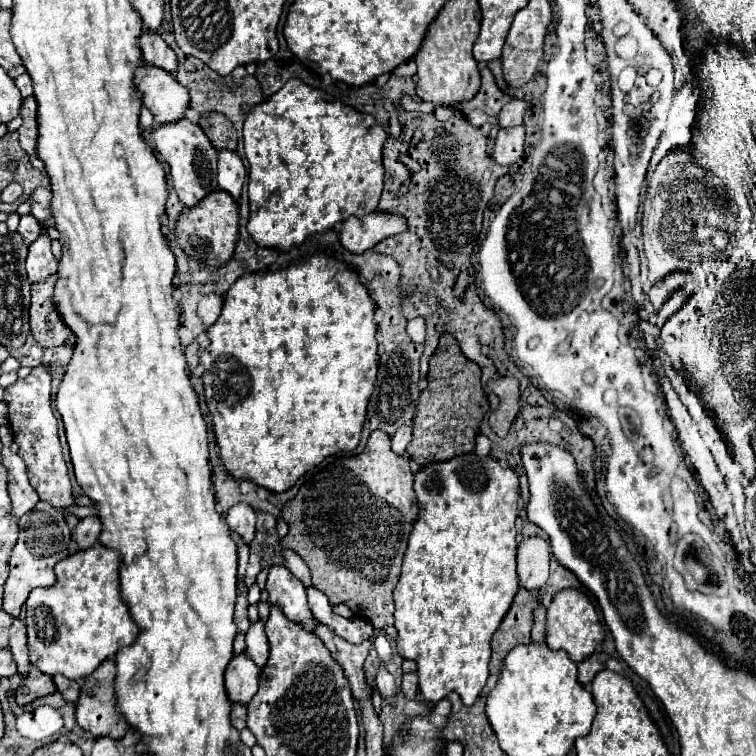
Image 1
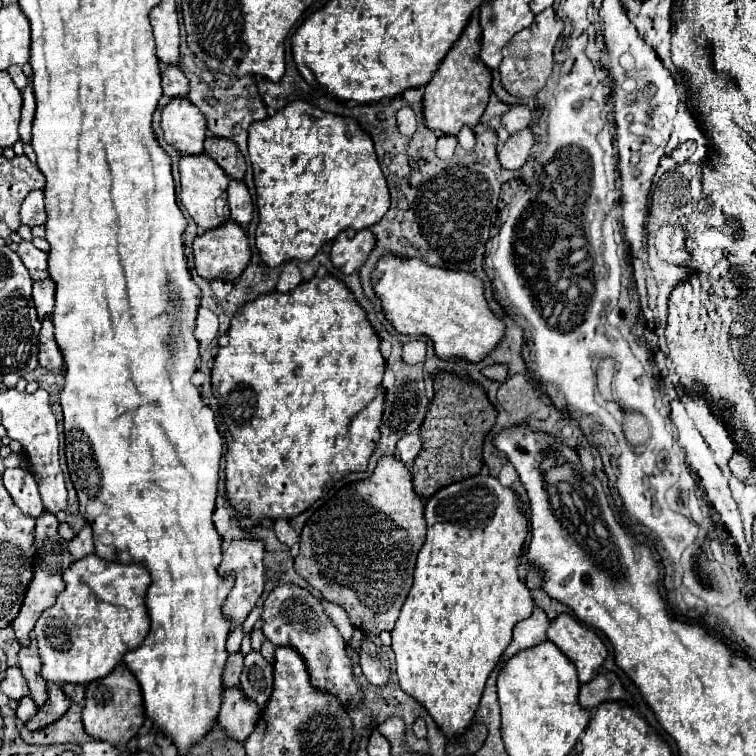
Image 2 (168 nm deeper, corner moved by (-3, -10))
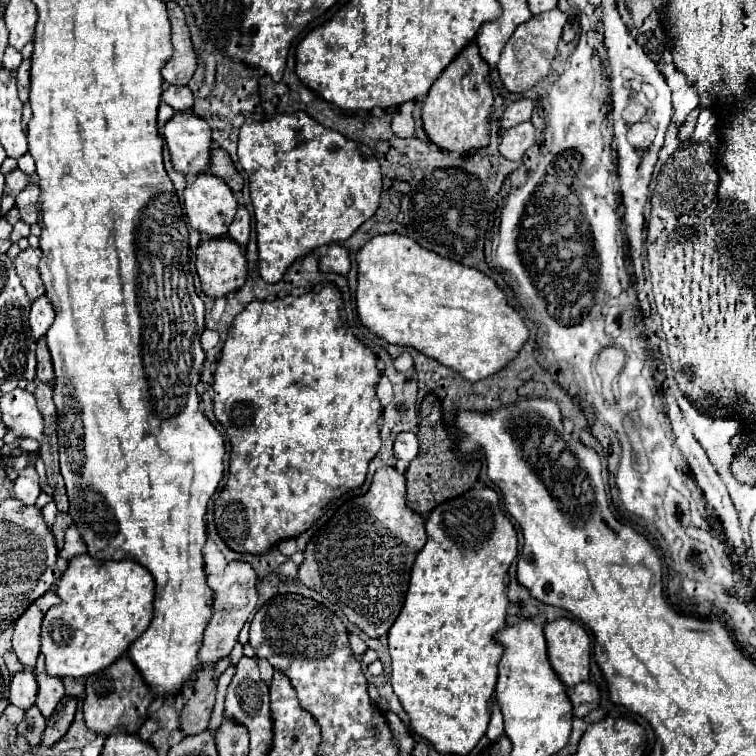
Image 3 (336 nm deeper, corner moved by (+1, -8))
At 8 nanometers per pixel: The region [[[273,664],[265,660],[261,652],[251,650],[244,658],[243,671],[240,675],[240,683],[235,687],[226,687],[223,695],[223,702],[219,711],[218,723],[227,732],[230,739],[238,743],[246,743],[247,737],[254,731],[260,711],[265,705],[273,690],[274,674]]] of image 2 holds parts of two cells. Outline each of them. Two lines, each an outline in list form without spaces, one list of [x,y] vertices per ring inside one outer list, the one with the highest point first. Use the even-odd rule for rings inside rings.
[[[252,649],[245,656],[238,685],[244,695],[248,696],[248,699],[255,700],[260,711],[263,711],[272,694],[273,673],[272,662],[265,660],[260,651]]]
[[[239,685],[225,688],[218,723],[230,739],[246,743],[259,717],[259,706],[255,700],[248,699],[248,696],[244,695]]]

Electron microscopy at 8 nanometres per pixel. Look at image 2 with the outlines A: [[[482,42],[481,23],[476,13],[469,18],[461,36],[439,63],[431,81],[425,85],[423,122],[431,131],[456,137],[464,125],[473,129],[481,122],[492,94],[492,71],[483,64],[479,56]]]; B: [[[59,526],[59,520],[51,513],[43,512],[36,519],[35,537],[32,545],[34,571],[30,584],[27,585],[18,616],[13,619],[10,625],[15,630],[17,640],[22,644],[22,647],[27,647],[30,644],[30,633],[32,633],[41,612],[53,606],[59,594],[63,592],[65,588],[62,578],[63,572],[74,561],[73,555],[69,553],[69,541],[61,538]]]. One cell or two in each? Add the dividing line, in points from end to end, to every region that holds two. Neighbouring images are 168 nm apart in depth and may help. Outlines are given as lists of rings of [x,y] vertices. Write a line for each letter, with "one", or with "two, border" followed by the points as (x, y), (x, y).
A: one
B: one

